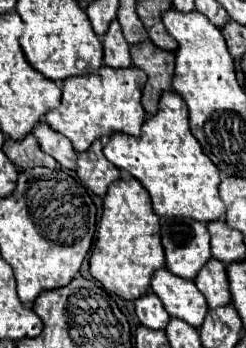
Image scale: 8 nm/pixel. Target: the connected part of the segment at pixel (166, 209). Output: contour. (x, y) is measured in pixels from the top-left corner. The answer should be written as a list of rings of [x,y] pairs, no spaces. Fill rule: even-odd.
[[[163,93],[159,111],[145,121],[141,137],[115,133],[109,137],[103,153],[117,169],[127,171],[149,191],[153,211],[159,217],[189,217],[201,223],[225,217],[225,203],[219,197],[219,171],[193,137],[187,105],[177,93]]]

